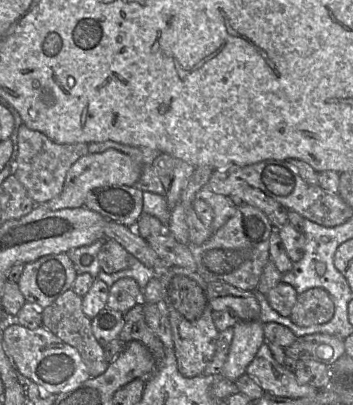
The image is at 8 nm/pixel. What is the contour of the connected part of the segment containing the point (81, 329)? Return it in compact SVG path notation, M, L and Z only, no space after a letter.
M73 288L65 291L52 304L42 309L41 313L42 325L78 350L91 377L99 376L106 371L109 362L105 358L104 347L95 338L91 319L82 310L82 297L76 294Z

